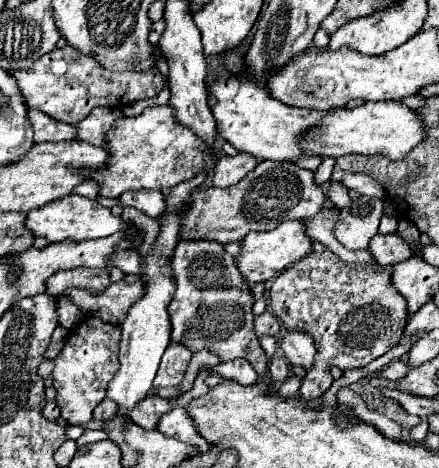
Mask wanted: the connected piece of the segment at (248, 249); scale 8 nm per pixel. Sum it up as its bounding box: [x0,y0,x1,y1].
[235,221,313,285]

